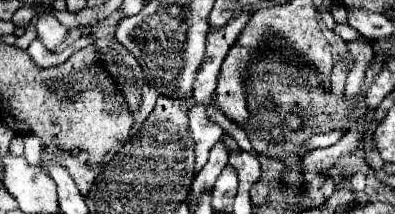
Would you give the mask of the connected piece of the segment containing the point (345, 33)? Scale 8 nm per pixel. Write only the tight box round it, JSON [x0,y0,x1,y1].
[334,24,362,41]

